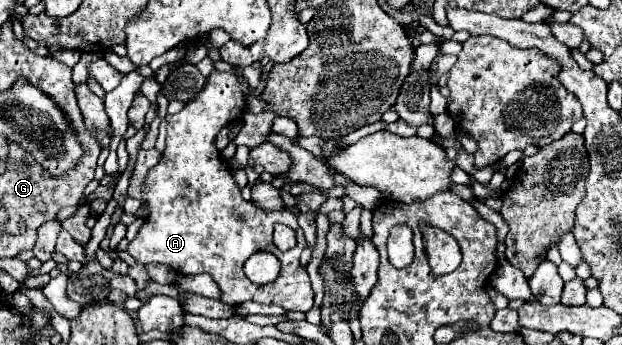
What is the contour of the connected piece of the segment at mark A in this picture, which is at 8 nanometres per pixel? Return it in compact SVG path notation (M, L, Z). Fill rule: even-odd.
M213 71L203 93L179 113L167 115L167 147L159 165L149 171L145 181L143 203L149 213L127 251L139 263L171 265L181 275L209 273L223 291L221 301L231 307L257 301L307 313L313 307L313 299L309 299L309 275L299 267L305 237L297 217L287 209L265 213L251 201L243 201L229 165L215 147L217 133L243 115L243 105L243 91L235 73ZM275 223L285 223L297 233L295 249L279 251L271 243ZM257 251L269 251L281 261L279 277L269 285L253 285L243 273L243 263Z

